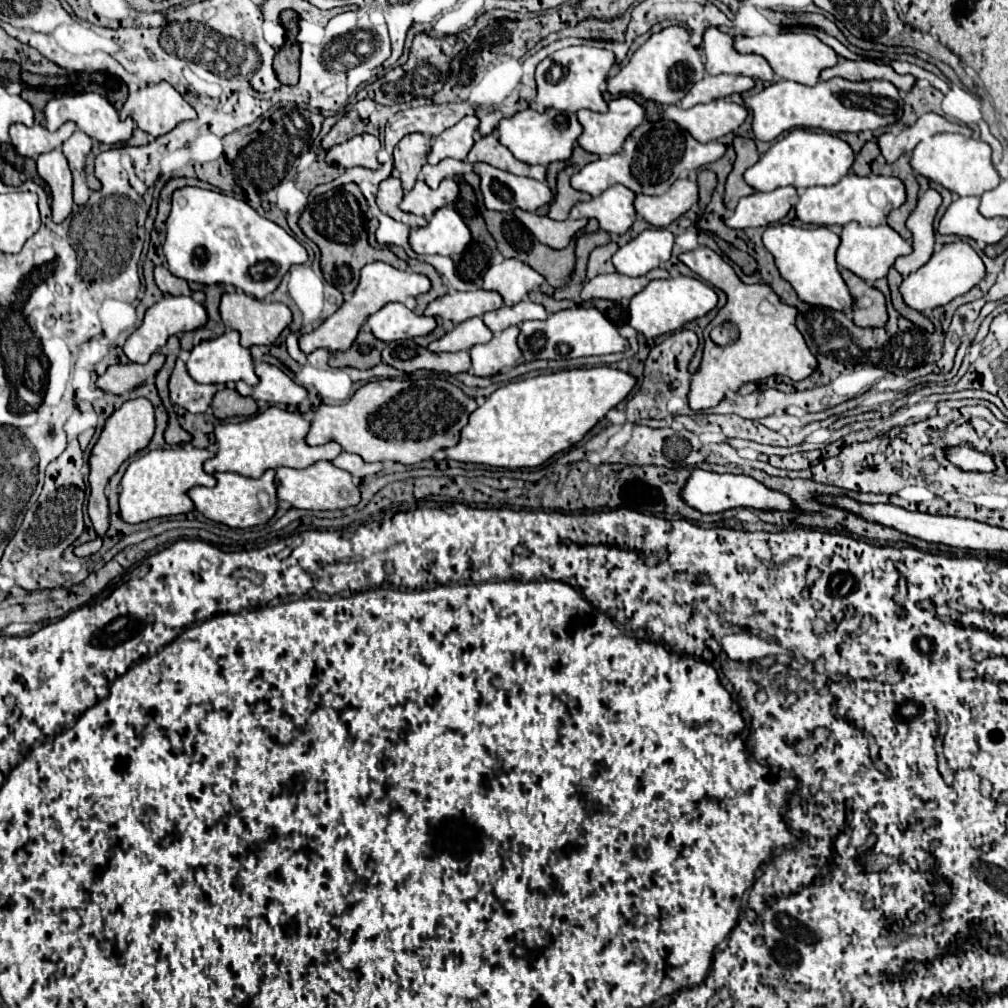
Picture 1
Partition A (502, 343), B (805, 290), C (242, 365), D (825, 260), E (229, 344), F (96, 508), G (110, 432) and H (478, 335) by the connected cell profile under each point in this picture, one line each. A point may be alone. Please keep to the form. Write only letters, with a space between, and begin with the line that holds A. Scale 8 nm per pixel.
A
B D
C E
F G
H

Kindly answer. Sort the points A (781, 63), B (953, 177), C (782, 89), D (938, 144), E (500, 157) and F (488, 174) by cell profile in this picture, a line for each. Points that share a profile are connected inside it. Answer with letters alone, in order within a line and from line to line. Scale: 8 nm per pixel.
A
B D
C
E
F

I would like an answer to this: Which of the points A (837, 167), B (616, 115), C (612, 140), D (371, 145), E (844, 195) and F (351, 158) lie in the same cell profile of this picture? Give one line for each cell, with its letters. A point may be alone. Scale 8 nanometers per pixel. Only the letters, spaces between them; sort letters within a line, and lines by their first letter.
A
B C
D F
E

